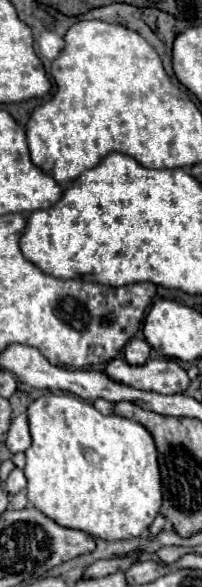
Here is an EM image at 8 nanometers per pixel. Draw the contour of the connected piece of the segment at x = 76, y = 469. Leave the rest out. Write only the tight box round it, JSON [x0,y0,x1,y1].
[24,395,162,541]

